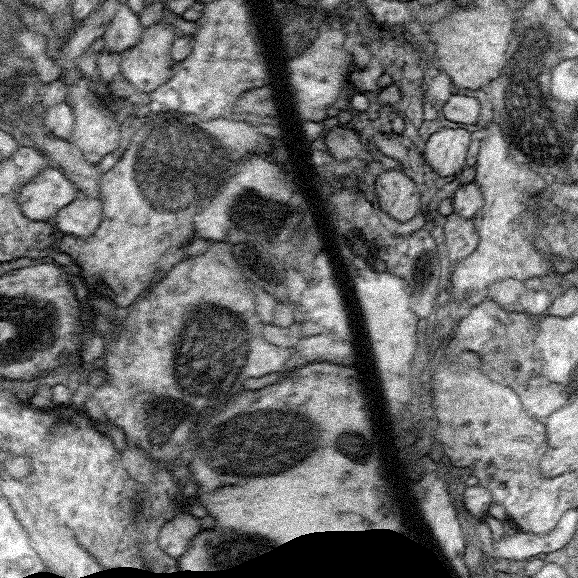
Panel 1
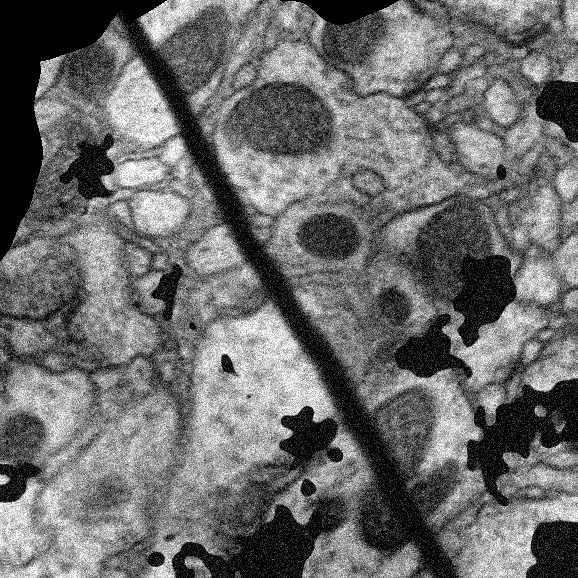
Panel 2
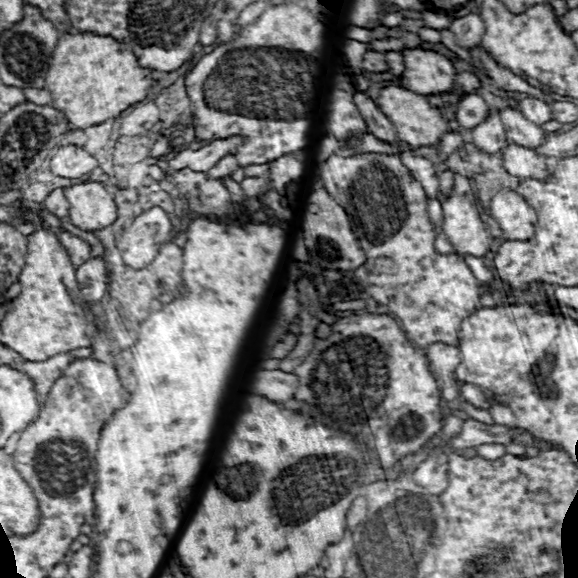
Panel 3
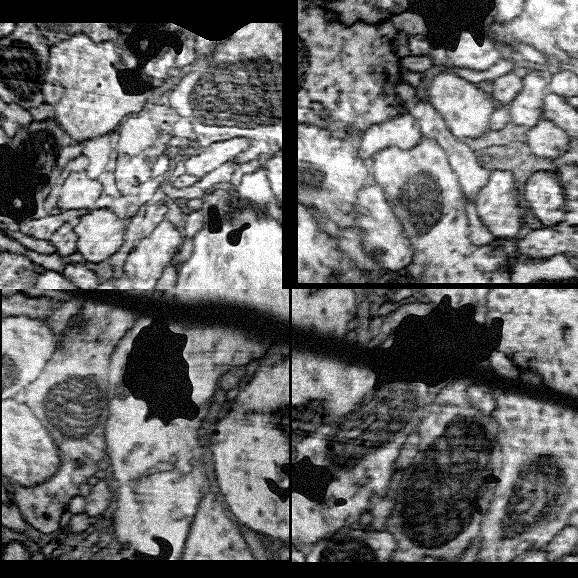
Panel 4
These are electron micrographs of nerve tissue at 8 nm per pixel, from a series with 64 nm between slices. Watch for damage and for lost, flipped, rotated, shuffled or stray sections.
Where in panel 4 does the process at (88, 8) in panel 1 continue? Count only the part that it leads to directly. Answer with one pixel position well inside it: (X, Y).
(510, 5)

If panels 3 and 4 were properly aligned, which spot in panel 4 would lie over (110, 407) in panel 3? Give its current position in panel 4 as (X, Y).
(121, 340)

